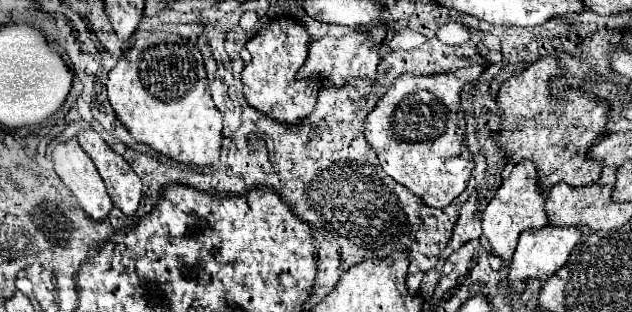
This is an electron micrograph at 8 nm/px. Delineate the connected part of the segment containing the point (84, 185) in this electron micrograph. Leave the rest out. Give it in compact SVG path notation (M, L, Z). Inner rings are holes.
M72 138L72 140L66 140L66 142L60 142L56 148L54 148L54 154L52 154L52 160L54 160L54 170L56 174L60 176L60 180L66 184L66 188L76 196L80 208L94 220L102 222L108 218L110 210L114 208L108 192L106 192L106 186L96 170L96 166L92 164L92 160L88 158L88 154L80 148L78 140Z

